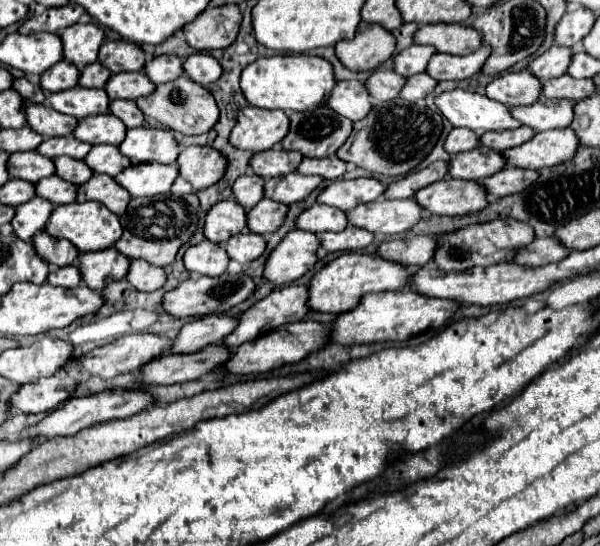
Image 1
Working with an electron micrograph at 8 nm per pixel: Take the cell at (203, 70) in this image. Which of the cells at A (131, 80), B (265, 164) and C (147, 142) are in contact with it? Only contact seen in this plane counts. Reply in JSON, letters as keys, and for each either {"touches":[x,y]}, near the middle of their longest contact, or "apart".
{"A":"apart","B":"apart","C":"apart"}

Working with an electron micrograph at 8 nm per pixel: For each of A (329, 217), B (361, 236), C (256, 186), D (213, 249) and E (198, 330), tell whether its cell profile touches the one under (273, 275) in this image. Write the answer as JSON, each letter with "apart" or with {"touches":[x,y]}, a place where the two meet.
{"A":{"touches":[306,230]},"B":{"touches":[319,240]},"C":"apart","D":"apart","E":"apart"}

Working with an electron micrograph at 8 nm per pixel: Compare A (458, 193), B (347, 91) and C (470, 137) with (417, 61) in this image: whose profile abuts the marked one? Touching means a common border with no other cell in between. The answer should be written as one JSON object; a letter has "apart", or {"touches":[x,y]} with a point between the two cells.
{"A":"apart","B":"apart","C":"apart"}

